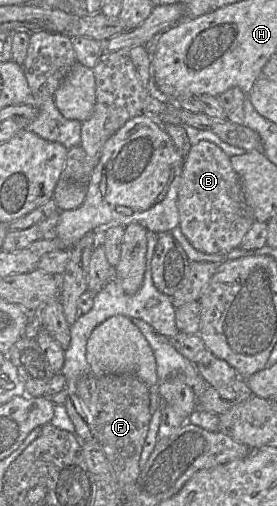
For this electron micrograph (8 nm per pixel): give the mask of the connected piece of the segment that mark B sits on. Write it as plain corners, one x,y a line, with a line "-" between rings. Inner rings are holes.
200,141
191,146
180,176
176,205
182,233
196,250
206,254
228,254
240,247
243,237
255,222
245,202
240,177
233,169
230,158
209,141

